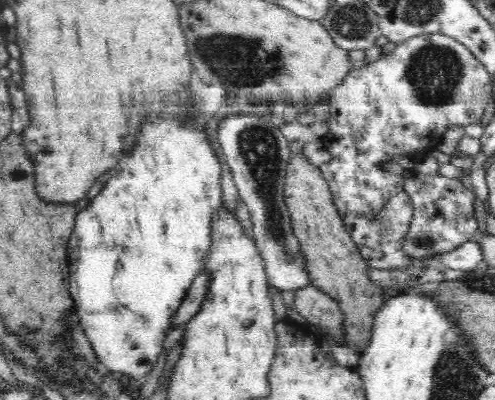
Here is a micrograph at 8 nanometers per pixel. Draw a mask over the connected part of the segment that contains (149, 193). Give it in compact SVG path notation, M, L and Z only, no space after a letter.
M151 118L148 122L142 123L140 127L140 137L130 151L128 157L122 157L116 173L112 179L108 179L106 187L102 193L79 207L75 219L75 226L68 244L69 263L69 291L75 303L75 311L80 316L80 328L88 337L91 347L96 352L102 368L107 369L110 374L133 378L133 384L144 381L144 377L154 369L160 353L164 350L164 340L166 339L173 317L182 305L192 281L204 270L204 261L208 257L208 251L212 249L212 215L216 209L220 209L220 201L223 195L222 171L224 166L218 161L216 153L208 147L206 143L206 133L200 125L190 123L190 125L178 125L178 123L166 123L166 120Z

